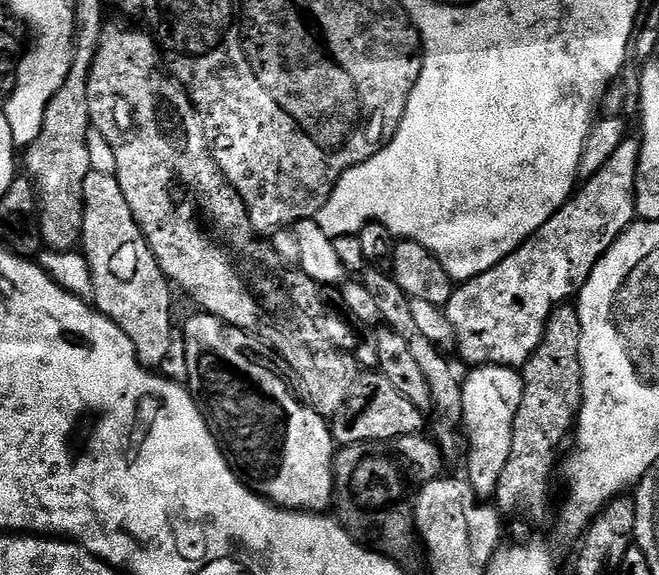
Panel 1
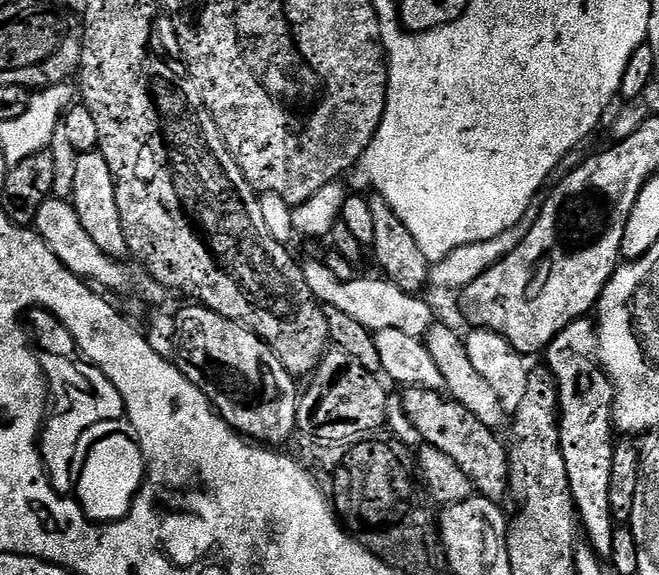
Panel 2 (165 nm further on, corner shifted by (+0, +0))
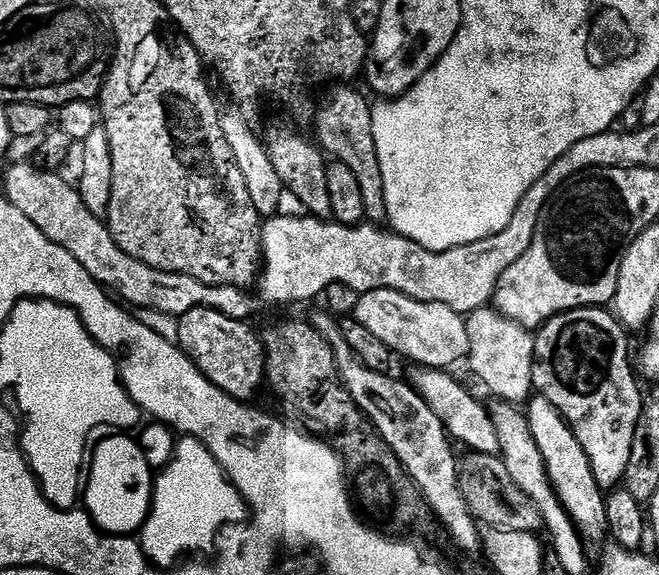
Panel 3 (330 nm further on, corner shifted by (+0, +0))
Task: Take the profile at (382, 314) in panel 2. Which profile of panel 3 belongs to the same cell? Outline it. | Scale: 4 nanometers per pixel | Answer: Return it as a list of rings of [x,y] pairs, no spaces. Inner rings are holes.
[[[374,290],[361,295],[354,318],[371,330],[381,342],[405,361],[413,360],[420,368],[451,369],[451,364],[467,361],[470,350],[468,321],[445,304],[427,304],[398,290]]]

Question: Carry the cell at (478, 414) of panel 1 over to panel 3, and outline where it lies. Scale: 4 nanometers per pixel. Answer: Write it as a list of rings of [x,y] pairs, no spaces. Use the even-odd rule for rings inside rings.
[[[495,307],[479,308],[467,313],[468,333],[470,334],[470,350],[467,363],[472,364],[472,372],[493,392],[497,401],[520,406],[533,395],[532,367],[534,366],[534,350],[536,349],[535,335],[518,322],[506,318]]]

